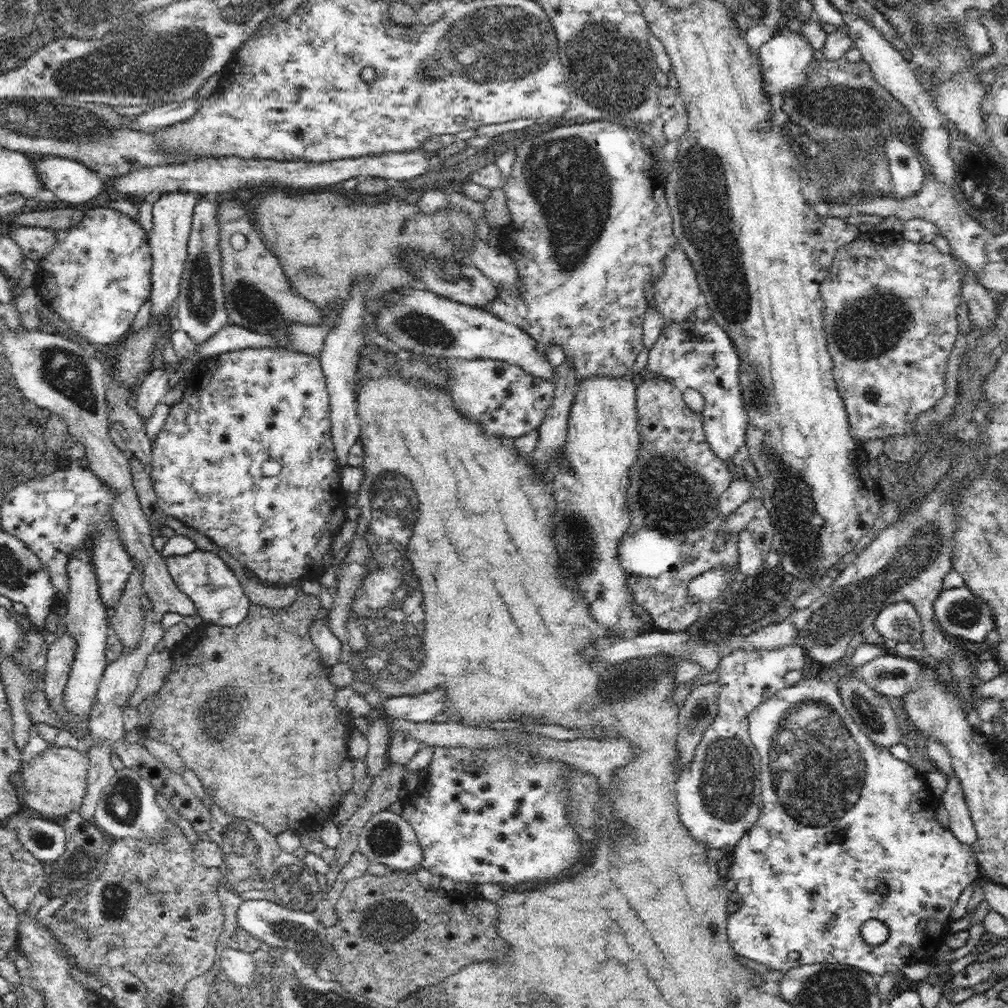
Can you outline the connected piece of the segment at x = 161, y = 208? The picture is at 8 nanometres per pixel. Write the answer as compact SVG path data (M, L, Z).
M165 192L160 194L152 209L153 229L148 235L152 259L150 299L151 314L158 318L170 316L170 304L179 297L197 200L198 196L193 192Z

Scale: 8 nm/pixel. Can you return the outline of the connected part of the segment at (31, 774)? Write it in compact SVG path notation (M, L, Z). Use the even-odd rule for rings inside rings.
M54 744L48 746L34 757L29 763L24 763L21 774L21 800L27 810L39 815L44 814L46 818L68 817L72 812L82 809L83 798L87 794L87 776L89 767L89 753L86 748L76 749L68 746L56 747Z

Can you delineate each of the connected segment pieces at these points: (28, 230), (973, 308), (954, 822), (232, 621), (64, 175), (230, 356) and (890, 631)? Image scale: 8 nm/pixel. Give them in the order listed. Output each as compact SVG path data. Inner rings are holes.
M23 225L8 235L34 262L42 260L57 244L56 231L53 228Z
M968 278L963 286L961 300L964 300L968 306L971 324L988 332L989 328L993 327L997 315L995 301L990 291Z
M952 776L948 780L946 790L938 801L943 803L950 816L949 830L956 836L956 839L973 847L977 840L977 831L957 776Z
M198 548L190 554L169 556L165 561L176 586L192 599L204 623L237 626L244 620L250 608L250 599L235 572L215 552Z
M35 156L34 167L40 177L40 184L71 206L83 206L92 202L105 188L103 176L70 158Z
M248 348L232 350L198 362L194 371L188 376L181 401L172 405L162 432L152 443L151 480L157 496L157 503L166 515L194 527L218 546L228 551L242 567L250 568L258 578L268 580L274 585L290 584L292 580L315 579L324 574L334 560L338 549L332 548L332 540L338 534L340 526L347 520L345 491L342 488L340 470L336 461L331 437L331 417L329 392L325 384L323 369L318 357L304 352L285 350L285 348ZM266 460L280 463L280 471L275 476L262 473L261 464Z
M908 601L889 604L875 616L872 630L892 642L920 642L923 636L922 619Z

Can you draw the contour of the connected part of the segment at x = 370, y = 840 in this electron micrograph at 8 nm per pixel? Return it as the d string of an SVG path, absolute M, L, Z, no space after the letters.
M384 809L372 815L360 836L358 852L371 864L381 863L392 870L400 871L416 871L421 867L423 854L410 823L390 809Z

